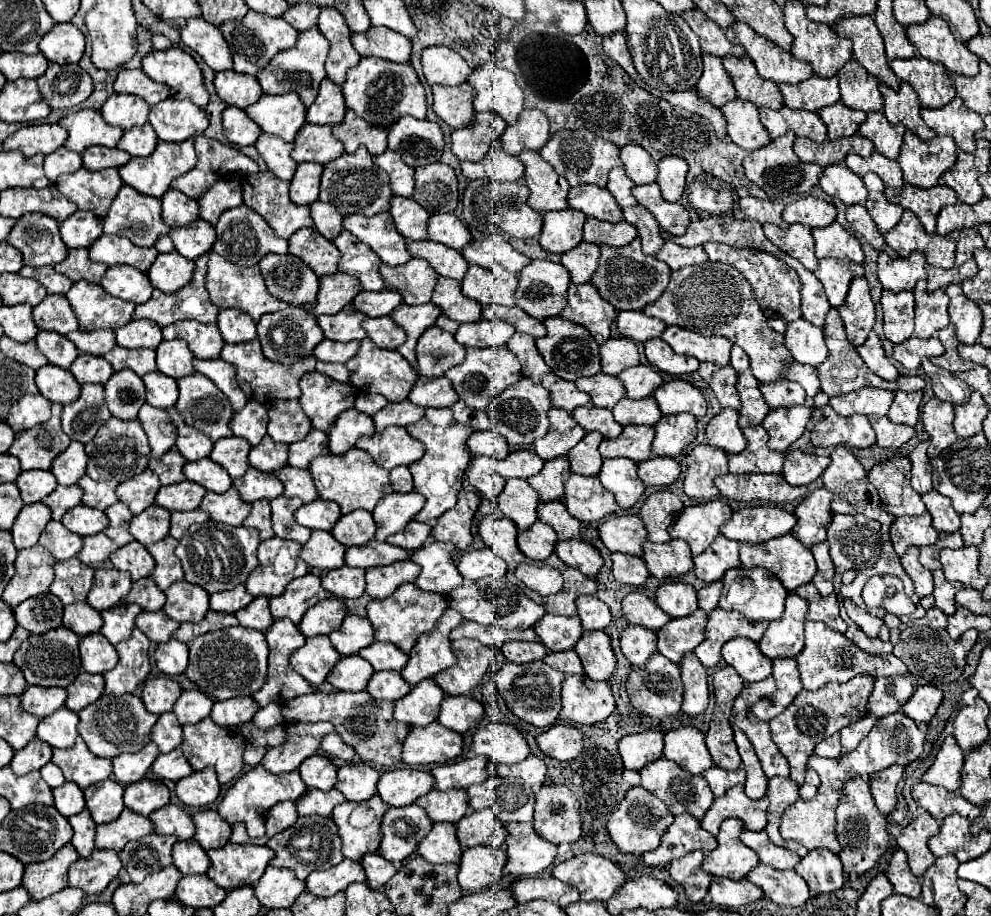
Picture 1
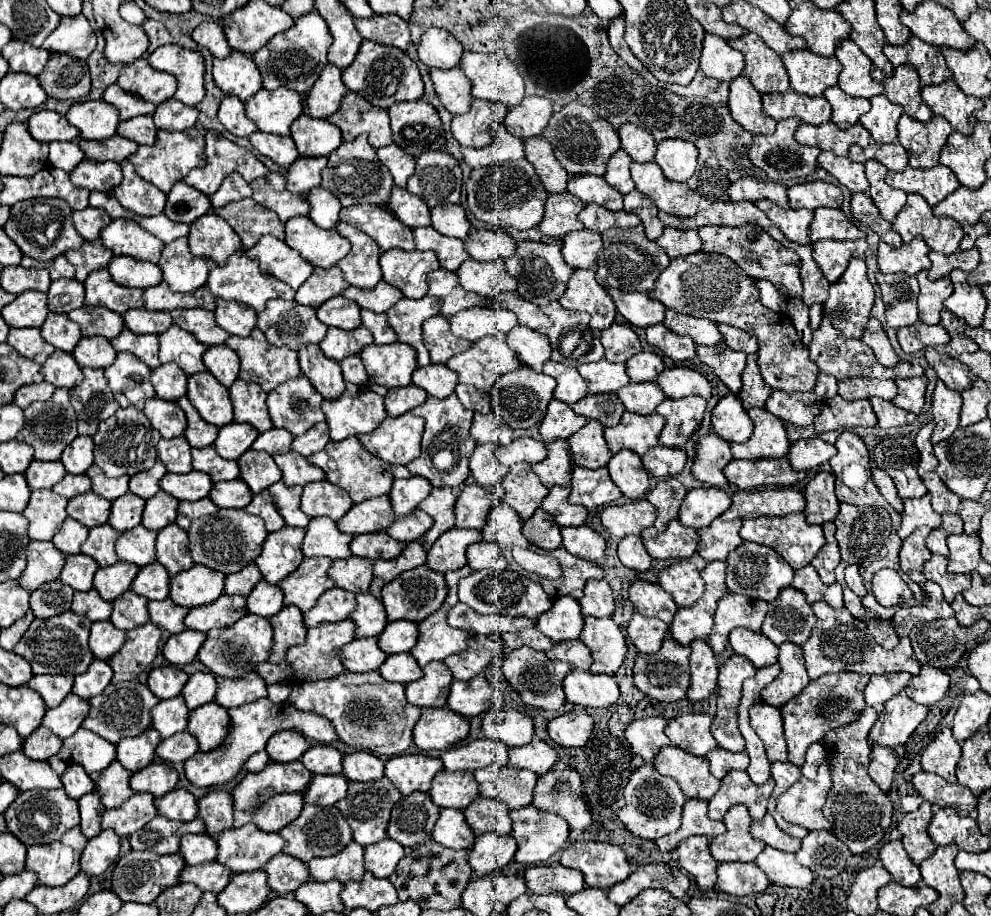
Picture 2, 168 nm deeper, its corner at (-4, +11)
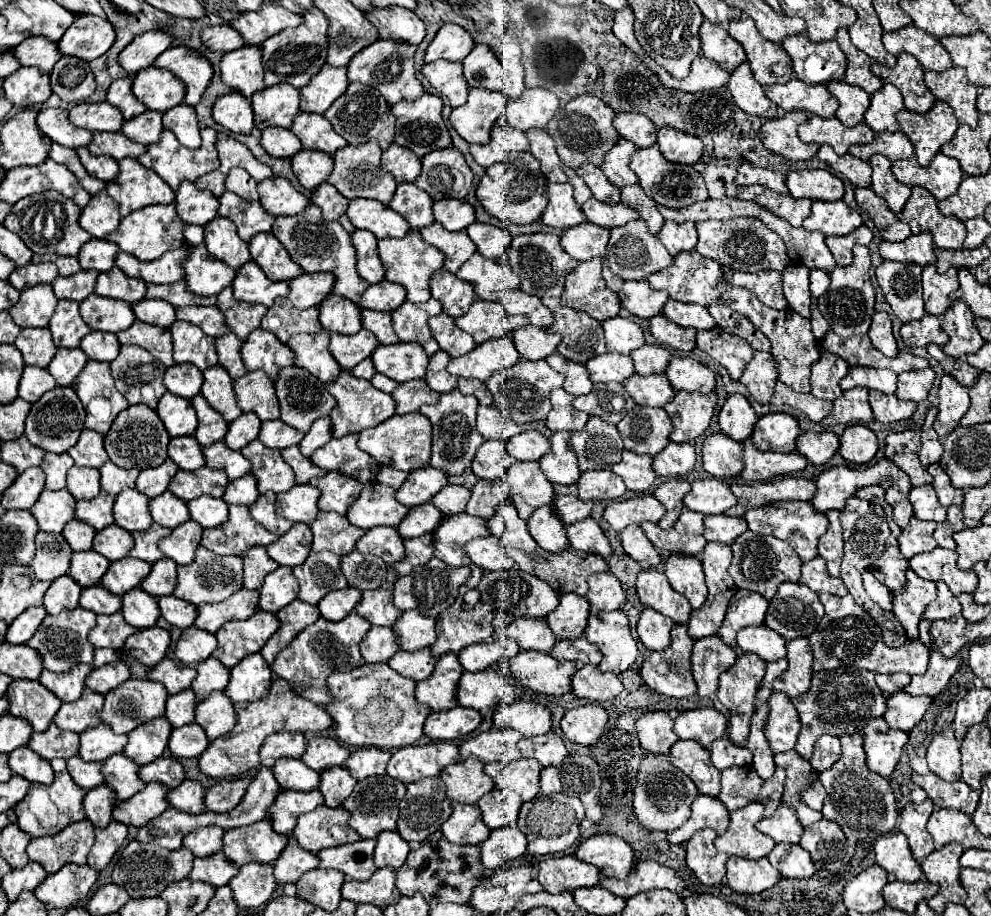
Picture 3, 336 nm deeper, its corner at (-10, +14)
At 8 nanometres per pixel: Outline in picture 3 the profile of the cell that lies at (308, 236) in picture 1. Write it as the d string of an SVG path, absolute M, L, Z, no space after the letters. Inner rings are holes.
M310 205L304 213L290 215L290 217L278 217L274 221L272 233L278 237L278 241L288 249L290 257L306 271L306 273L318 273L328 271L336 275L334 291L336 295L342 295L354 303L360 301L360 295L368 287L368 281L364 281L356 271L356 249L350 241L350 235L344 231L344 227L338 221L326 223L320 215L320 209L316 205Z

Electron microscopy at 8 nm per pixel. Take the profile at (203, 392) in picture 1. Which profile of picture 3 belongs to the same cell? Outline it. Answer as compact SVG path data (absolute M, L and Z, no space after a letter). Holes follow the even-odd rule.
M214 365L204 371L200 393L208 401L208 405L218 411L228 423L242 415L242 409L238 407L238 401L234 397L234 381L222 365Z

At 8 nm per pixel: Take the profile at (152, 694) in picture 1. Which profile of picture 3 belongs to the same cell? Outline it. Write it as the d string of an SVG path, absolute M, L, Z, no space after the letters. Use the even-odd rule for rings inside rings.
M162 659L156 667L148 671L148 677L162 683L170 695L180 693L190 687L192 679L196 677L196 669L188 665L180 665L172 659Z

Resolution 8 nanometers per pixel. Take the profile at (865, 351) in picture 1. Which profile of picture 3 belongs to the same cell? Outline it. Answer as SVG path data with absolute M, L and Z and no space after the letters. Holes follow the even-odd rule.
M876 313L872 317L872 325L868 331L868 337L872 341L872 345L884 353L886 357L896 357L898 355L898 347L896 347L896 339L892 335L892 323L888 313Z

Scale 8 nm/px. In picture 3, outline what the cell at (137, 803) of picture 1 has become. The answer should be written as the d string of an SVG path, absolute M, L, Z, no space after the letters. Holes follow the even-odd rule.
M160 757L160 759L156 759L156 761L148 763L148 765L142 765L138 777L144 783L158 781L158 783L166 785L168 789L178 787L186 779L180 761L176 761L174 757Z

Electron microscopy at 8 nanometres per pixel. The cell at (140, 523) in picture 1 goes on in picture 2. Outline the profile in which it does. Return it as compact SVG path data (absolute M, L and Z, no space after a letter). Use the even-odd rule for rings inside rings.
M158 492L154 498L146 502L142 524L148 530L162 530L166 524L172 524L176 520L178 500L168 496L166 492Z

